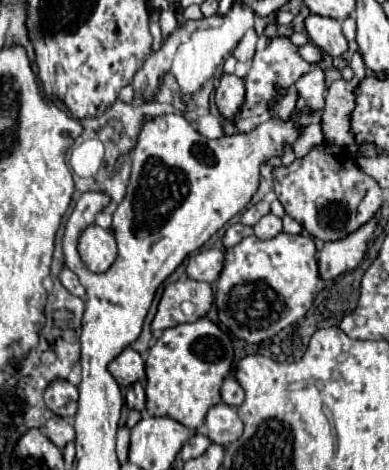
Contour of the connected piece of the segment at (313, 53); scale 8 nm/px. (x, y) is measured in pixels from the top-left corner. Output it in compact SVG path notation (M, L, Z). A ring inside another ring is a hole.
M307 42L307 44L299 46L299 48L297 48L297 52L299 52L299 54L301 54L301 58L303 58L303 60L307 60L309 64L315 64L315 62L319 62L319 60L321 60L321 50L319 50L317 46L313 46L311 42Z

